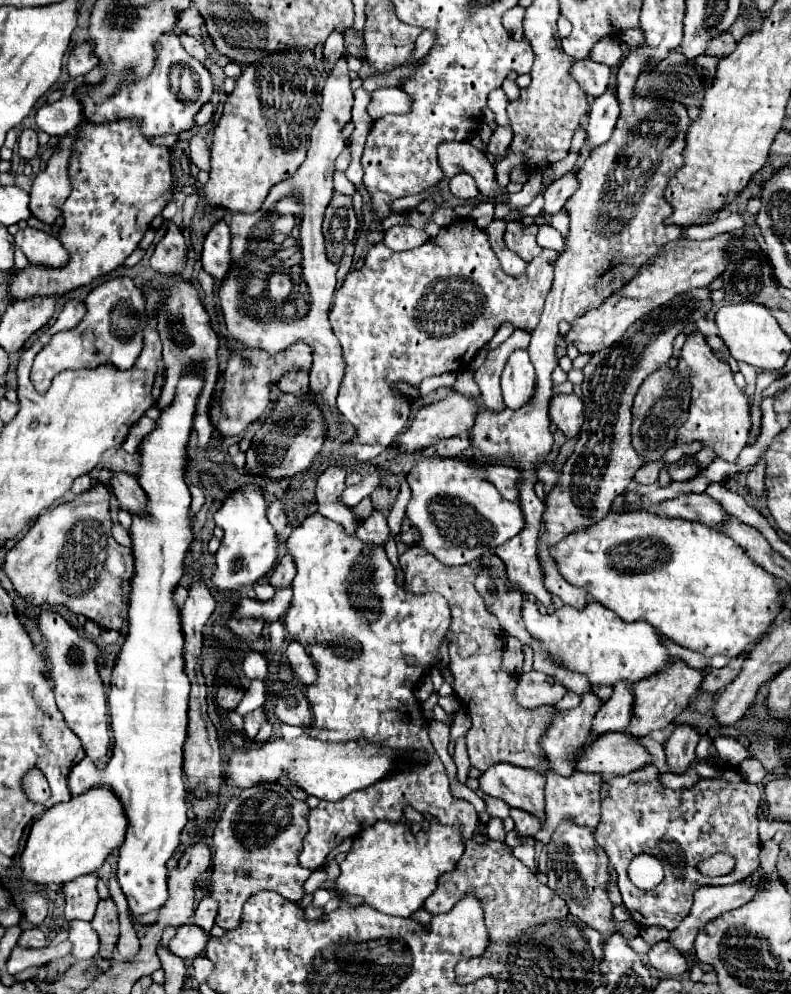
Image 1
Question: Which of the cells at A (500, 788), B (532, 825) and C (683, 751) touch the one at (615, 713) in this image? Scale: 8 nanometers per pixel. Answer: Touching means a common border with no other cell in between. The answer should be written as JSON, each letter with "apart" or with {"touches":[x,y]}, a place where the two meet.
{"A":"apart","B":"apart","C":"apart"}

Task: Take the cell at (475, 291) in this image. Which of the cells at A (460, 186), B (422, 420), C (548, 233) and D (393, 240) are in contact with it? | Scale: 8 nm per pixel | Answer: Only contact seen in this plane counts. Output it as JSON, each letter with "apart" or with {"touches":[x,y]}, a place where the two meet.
{"A":"apart","B":{"touches":[406,428]},"C":{"touches":[551,249]},"D":{"touches":[404,250]}}

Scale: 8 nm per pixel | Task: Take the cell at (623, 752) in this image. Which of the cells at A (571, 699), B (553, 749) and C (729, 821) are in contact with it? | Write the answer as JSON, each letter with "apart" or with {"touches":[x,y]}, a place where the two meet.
{"A":"apart","B":{"touches":[576,757]},"C":{"touches":[617,775]}}

